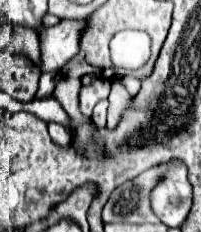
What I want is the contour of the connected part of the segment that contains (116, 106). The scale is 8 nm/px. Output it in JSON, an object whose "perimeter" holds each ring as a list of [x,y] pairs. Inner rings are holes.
{"perimeter":[[[111,84],[111,94],[109,94],[109,110],[107,110],[107,126],[115,126],[121,120],[121,114],[125,106],[129,104],[131,94],[121,86],[121,84]]]}

